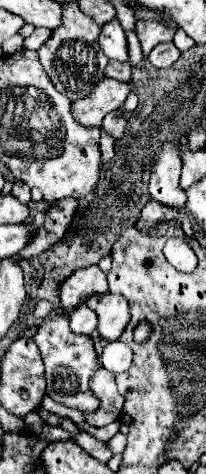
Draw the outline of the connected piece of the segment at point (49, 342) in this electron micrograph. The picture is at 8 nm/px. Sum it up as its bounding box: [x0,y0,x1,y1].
[34,314,102,414]

